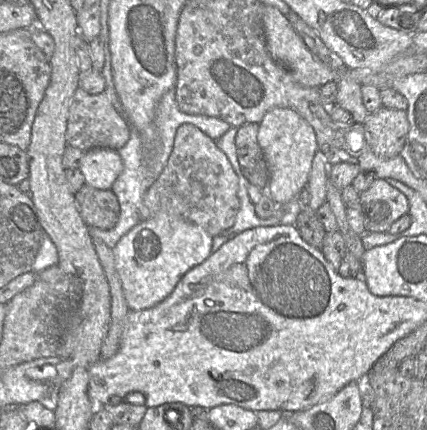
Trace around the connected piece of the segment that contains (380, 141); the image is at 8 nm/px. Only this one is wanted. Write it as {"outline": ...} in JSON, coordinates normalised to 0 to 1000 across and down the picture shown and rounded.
{"outline":[[[892,249],[862,265],[850,291],[864,312],[864,337],[888,367],[930,363],[953,333],[960,298],[953,258]]]}

